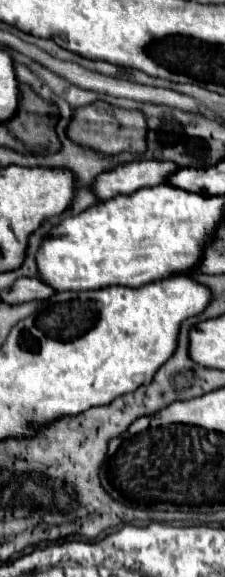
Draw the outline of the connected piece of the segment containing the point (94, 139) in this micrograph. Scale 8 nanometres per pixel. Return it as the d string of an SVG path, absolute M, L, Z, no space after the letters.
M96 100L76 110L74 120L68 126L68 136L74 142L82 146L98 148L100 152L106 152L106 154L120 154L124 150L140 152L140 154L146 152L146 132L148 132L148 124L142 110L126 110L126 108L110 106L102 100Z

